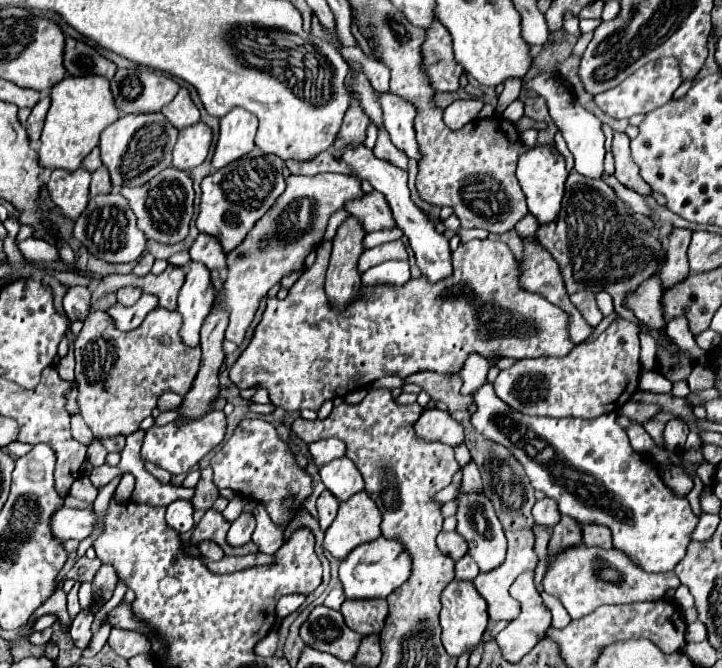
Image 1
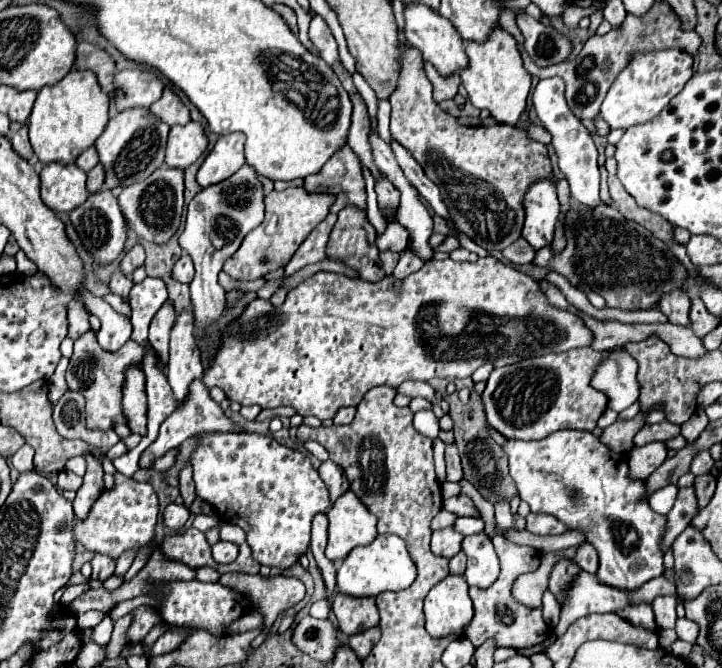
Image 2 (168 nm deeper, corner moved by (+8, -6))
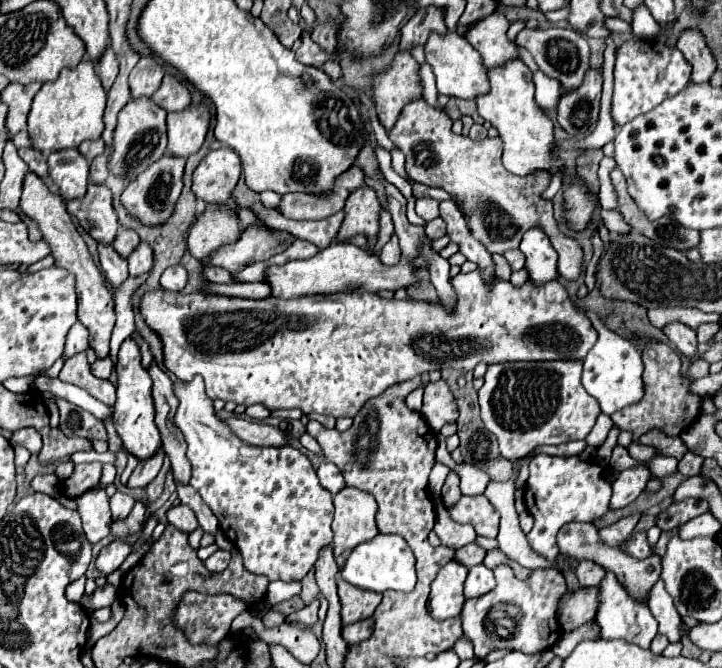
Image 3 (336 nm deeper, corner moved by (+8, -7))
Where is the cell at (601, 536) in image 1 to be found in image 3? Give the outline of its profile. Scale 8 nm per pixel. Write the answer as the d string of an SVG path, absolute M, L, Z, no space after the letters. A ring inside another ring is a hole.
M580 562L576 572L578 572L578 580L580 580L582 588L594 588L606 576L604 570L598 568L598 564L590 564L590 562Z

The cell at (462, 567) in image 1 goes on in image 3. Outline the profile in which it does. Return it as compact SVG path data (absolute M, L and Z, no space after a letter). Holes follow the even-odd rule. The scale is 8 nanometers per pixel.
M476 542L466 544L464 548L456 550L456 560L462 562L466 568L472 568L472 566L476 566L476 564L482 564L484 556L486 556L486 550L480 548Z

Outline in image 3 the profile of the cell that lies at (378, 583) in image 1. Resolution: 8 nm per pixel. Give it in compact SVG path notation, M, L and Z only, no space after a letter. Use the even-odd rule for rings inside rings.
M378 534L372 540L364 542L362 546L356 546L346 560L346 566L342 570L342 578L346 578L350 584L372 590L372 592L386 592L386 590L400 590L400 592L412 592L416 586L416 568L414 568L414 554L408 548L406 540L398 534Z

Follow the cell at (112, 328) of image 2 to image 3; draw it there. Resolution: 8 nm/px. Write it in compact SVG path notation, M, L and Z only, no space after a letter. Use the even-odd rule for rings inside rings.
M98 358L98 360L92 364L92 374L94 374L96 378L108 380L108 378L110 378L110 372L112 372L112 360L110 360L110 358L106 358L106 360Z

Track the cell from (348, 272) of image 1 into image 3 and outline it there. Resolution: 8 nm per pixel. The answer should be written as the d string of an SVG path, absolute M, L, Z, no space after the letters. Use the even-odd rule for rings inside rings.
M360 186L356 192L352 192L344 206L344 222L338 232L338 242L344 242L346 238L354 234L366 234L370 240L378 234L378 218L380 218L382 204L370 186Z

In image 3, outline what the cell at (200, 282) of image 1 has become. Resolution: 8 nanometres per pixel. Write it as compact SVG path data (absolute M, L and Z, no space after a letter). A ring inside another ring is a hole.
M196 376L190 384L182 384L180 380L174 382L174 394L180 400L176 412L176 426L184 434L188 442L188 460L192 464L190 486L200 492L204 502L210 506L214 516L218 518L218 526L224 536L238 548L242 554L244 568L252 574L264 574L270 582L302 582L304 576L316 566L318 554L322 548L332 546L332 494L326 492L312 468L310 460L296 448L264 448L264 446L250 446L242 442L226 422L222 422L212 412L212 400L204 392L204 380Z

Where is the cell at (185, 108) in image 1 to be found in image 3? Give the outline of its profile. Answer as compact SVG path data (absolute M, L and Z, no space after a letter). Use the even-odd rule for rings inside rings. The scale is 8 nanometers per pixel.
M166 74L160 88L152 94L154 102L168 112L180 112L190 104L190 90L176 74Z

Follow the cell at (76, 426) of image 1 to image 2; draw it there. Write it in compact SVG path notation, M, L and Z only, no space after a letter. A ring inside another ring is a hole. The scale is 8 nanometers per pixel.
M84 453L84 459L86 459L86 475L84 475L84 485L78 489L76 493L76 499L72 501L74 503L74 513L84 519L86 513L90 511L90 503L94 503L94 499L98 499L100 491L104 489L104 483L102 483L102 465L100 461L92 455L92 453Z

